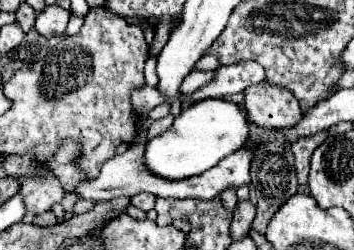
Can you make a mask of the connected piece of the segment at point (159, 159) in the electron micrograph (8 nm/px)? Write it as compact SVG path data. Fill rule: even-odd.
M203 99L187 107L165 133L157 135L147 143L145 167L151 175L161 179L169 181L187 179L211 169L223 157L243 147L245 141L247 141L245 109L225 99Z

